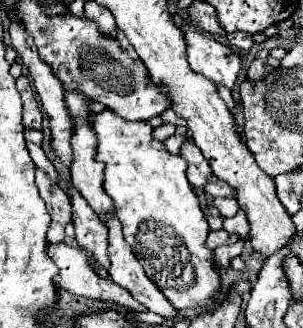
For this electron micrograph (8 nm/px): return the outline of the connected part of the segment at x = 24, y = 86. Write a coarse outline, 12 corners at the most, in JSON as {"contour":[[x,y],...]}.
{"contour":[[19,76],[23,126],[41,130],[43,116],[29,80]]}

